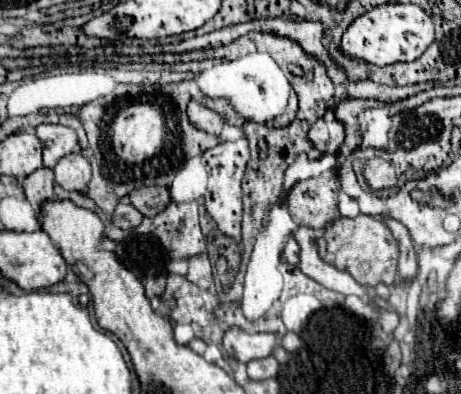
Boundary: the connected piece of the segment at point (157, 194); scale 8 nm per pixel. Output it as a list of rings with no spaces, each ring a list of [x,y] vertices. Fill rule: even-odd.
[[[158,185],[140,187],[140,189],[134,189],[134,193],[130,193],[130,203],[144,217],[154,217],[162,209],[166,209],[166,205],[170,203],[170,193],[166,187],[158,187]]]

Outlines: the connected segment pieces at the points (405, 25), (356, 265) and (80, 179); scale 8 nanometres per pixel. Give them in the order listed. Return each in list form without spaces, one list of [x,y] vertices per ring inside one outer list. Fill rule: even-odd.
[[[378,5],[358,19],[350,23],[344,31],[340,49],[358,61],[366,61],[378,67],[398,63],[398,61],[414,61],[418,59],[426,47],[434,43],[434,21],[424,13],[418,5]]]
[[[358,215],[354,219],[340,217],[326,225],[318,237],[318,253],[322,261],[334,265],[336,269],[348,271],[360,285],[376,287],[378,283],[394,285],[398,275],[398,241],[390,229],[370,215]]]
[[[70,153],[62,157],[54,167],[54,181],[66,191],[84,193],[86,185],[90,183],[90,177],[90,163],[82,157],[82,153]]]

